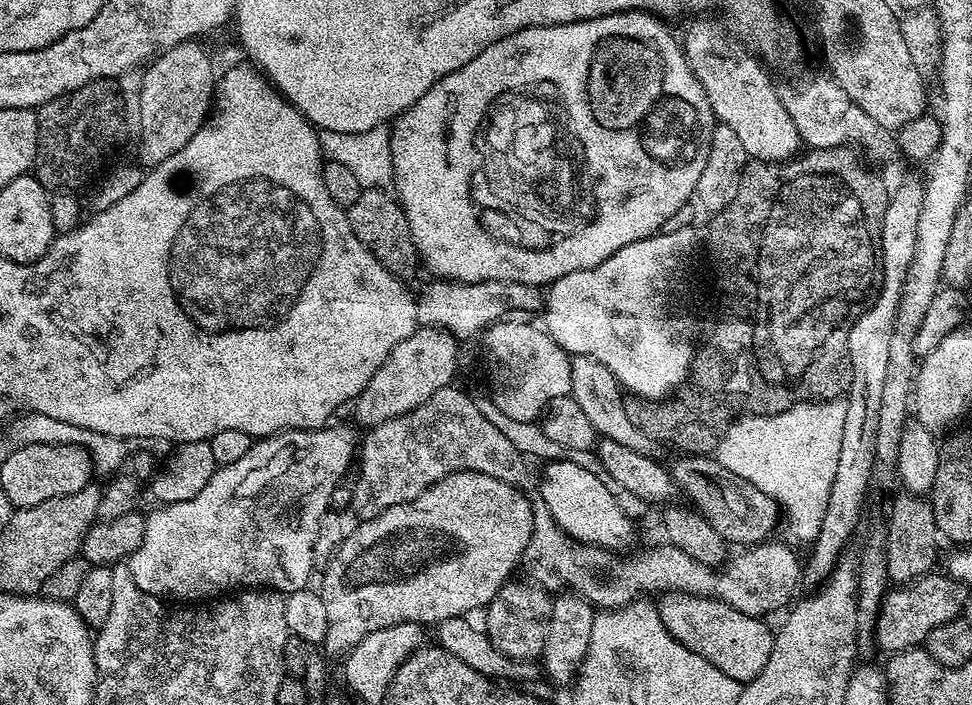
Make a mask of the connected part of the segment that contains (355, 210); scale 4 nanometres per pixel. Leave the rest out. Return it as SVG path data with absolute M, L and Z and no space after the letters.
M366 188L358 194L358 202L346 209L350 230L358 234L358 242L390 270L399 280L412 282L416 276L416 267L421 267L420 253L416 250L416 243L410 234L410 222L406 222L404 207L391 191L383 192L377 188Z

